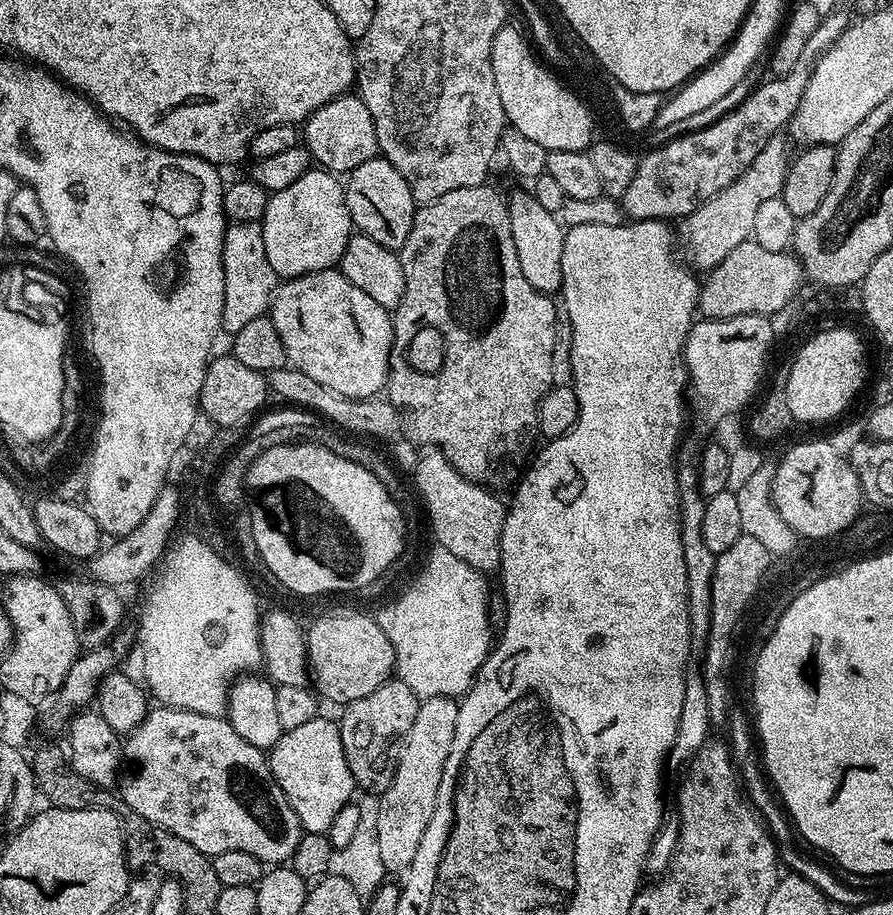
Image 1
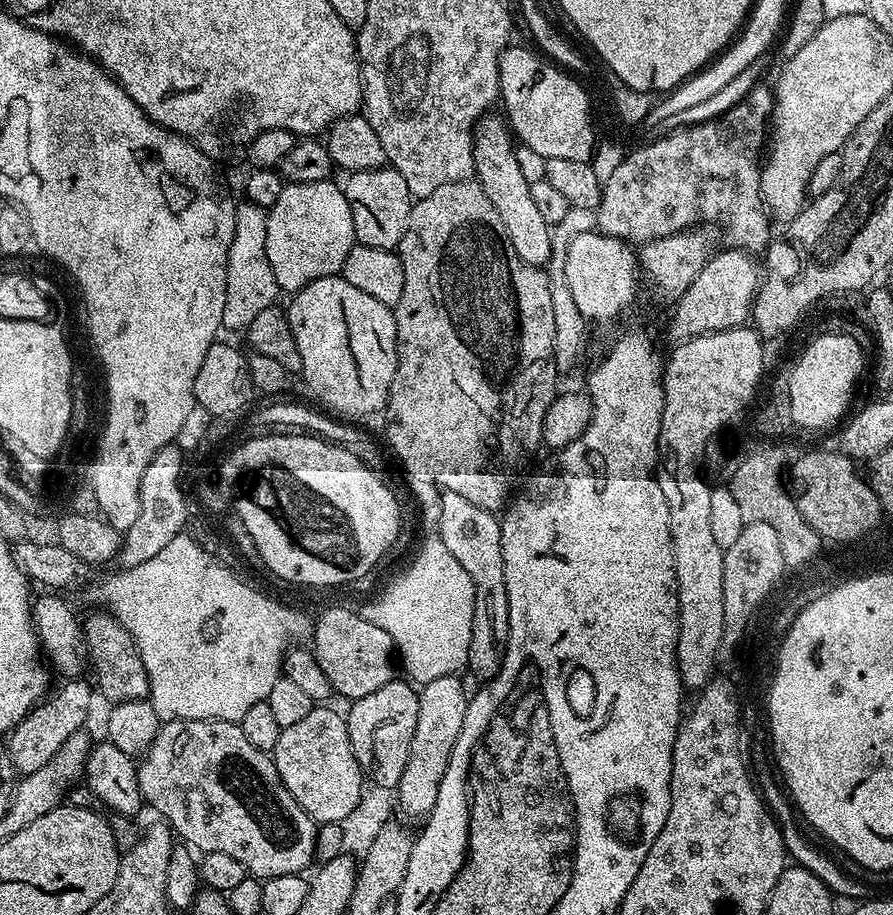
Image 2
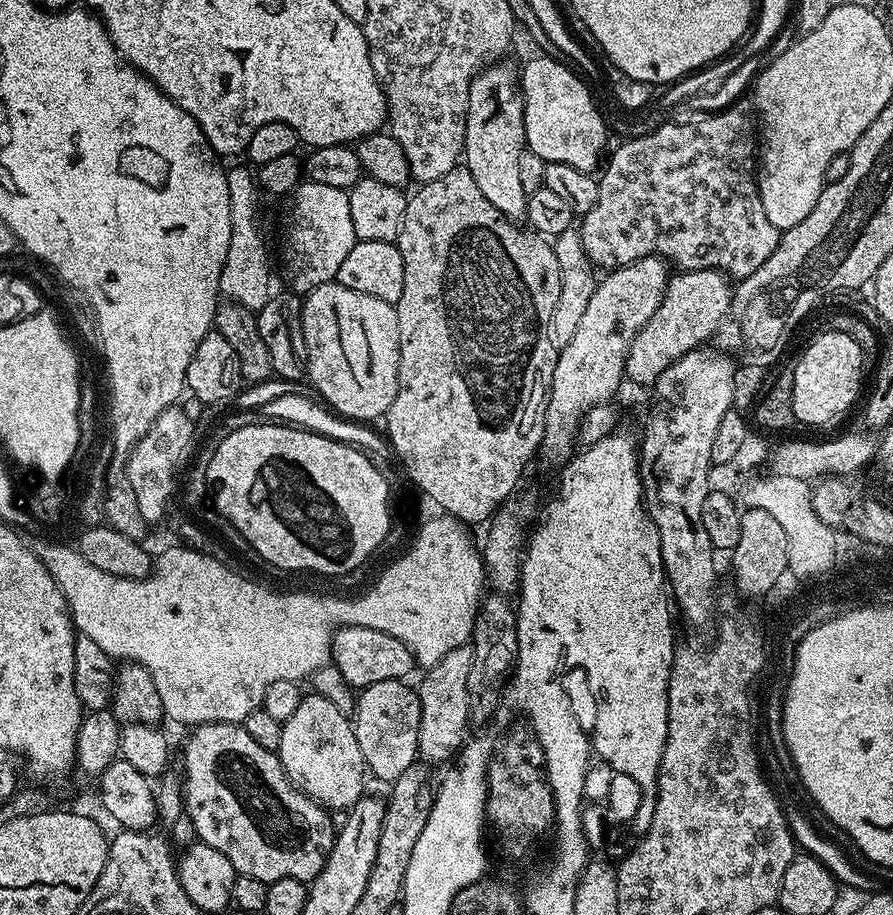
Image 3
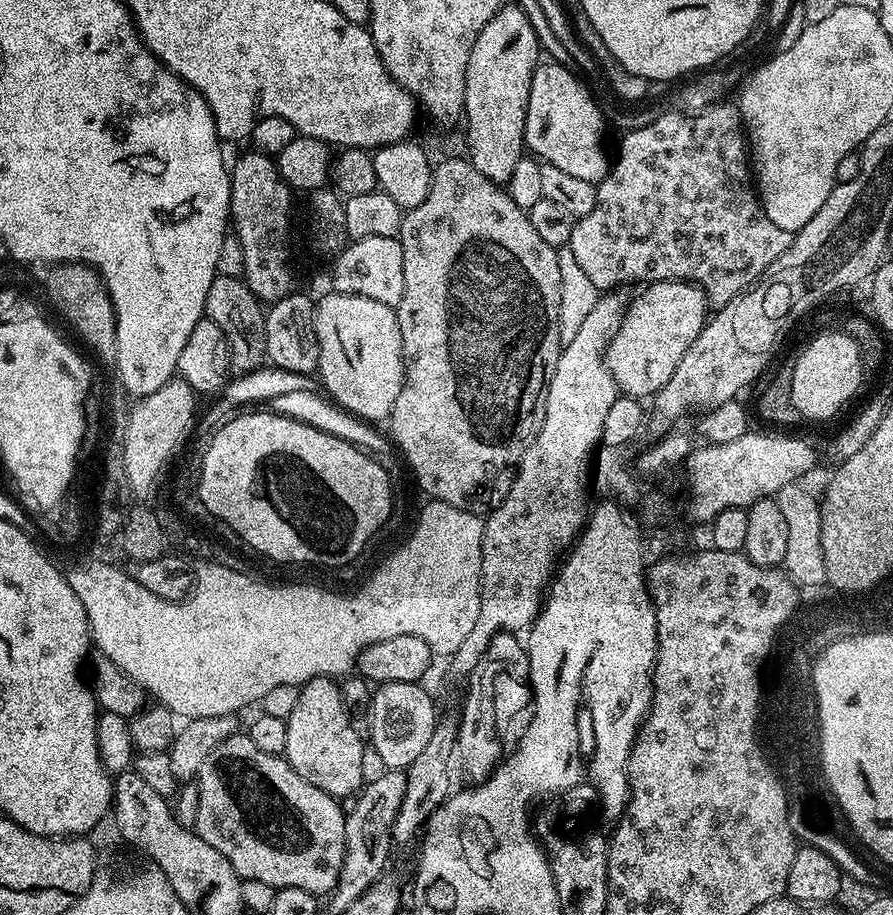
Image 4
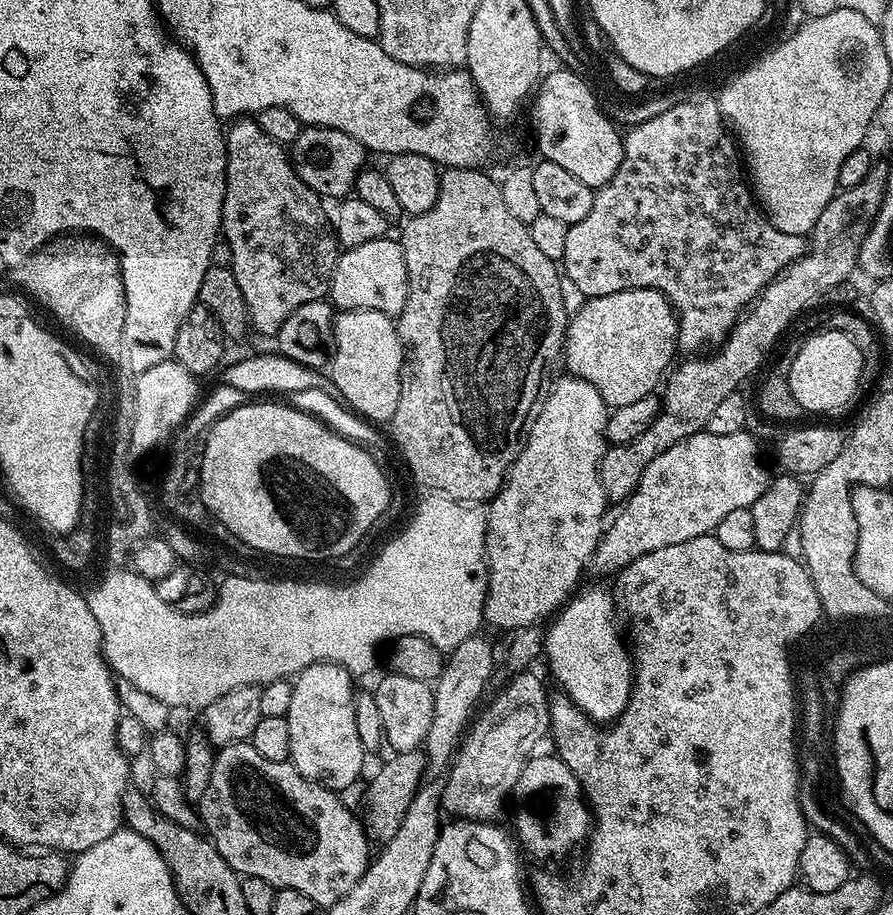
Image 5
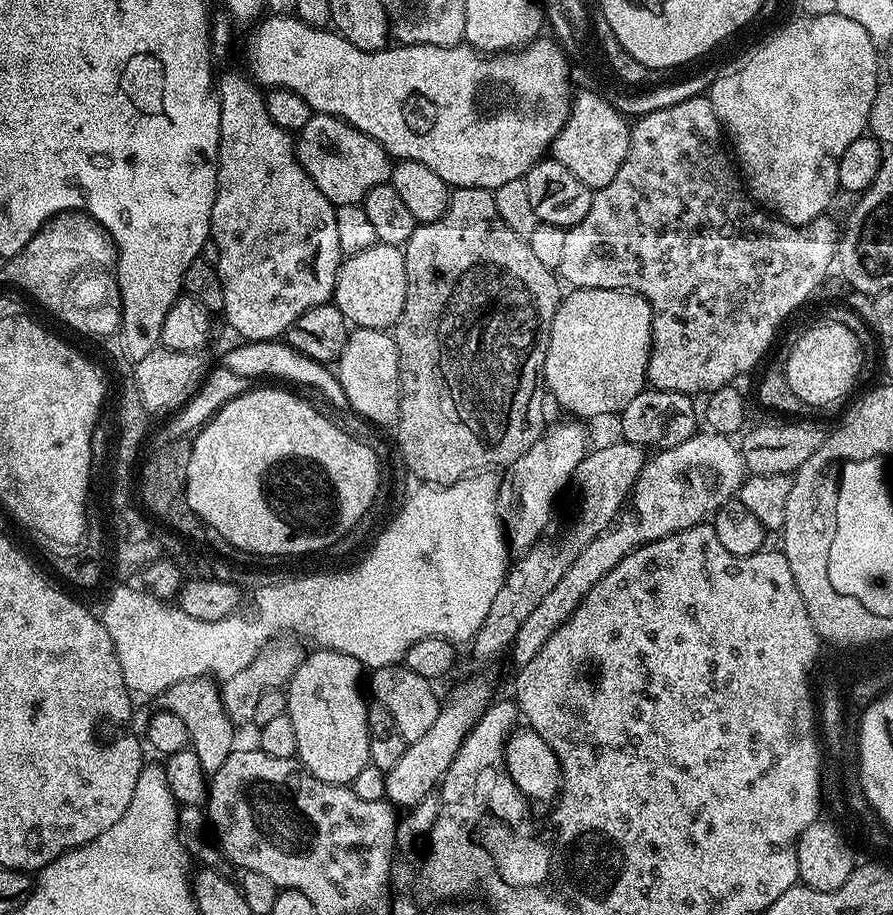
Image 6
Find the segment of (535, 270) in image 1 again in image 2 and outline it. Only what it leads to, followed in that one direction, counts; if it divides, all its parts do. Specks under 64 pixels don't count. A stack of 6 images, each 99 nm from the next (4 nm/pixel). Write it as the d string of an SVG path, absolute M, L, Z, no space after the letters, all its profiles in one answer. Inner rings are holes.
M485 114L476 126L474 179L482 186L486 198L490 198L494 210L498 210L498 218L502 218L502 226L506 226L506 238L510 238L514 254L527 264L547 265L552 259L552 229L537 209L530 195L530 184L518 166L518 144L507 119L503 115L492 115Z

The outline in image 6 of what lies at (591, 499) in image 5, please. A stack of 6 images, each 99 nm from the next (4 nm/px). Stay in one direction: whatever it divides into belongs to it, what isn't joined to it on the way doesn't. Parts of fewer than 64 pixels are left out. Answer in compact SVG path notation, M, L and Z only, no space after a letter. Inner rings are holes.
M568 418L565 424L556 424L545 431L539 440L522 454L507 469L506 488L512 491L512 505L506 512L512 515L510 524L510 544L517 553L523 554L545 535L552 524L552 515L556 512L556 499L564 492L564 487L573 483L578 464L584 453L589 451L588 436L584 433L583 423Z

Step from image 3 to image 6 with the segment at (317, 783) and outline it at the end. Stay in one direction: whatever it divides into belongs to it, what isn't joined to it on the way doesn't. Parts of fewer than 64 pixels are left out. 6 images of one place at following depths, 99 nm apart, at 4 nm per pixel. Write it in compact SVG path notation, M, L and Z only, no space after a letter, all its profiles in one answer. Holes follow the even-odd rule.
M322 648L305 655L304 661L286 685L287 713L290 722L294 722L294 731L298 737L296 756L302 767L322 782L351 785L363 768L369 765L370 734L366 726L369 701L364 700L364 692L360 689L360 672L361 664L350 658L350 654L335 652L333 648Z

